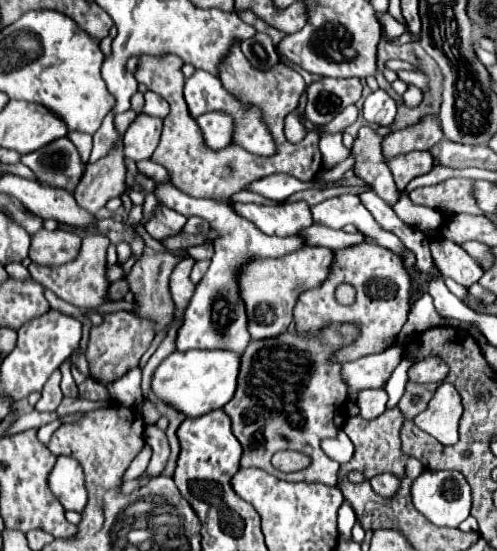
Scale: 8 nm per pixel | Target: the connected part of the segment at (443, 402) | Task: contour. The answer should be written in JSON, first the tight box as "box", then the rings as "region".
{"box":[414,384,462,446],"region":[[[440,384],[428,408],[414,418],[414,424],[434,436],[440,444],[452,446],[458,442],[458,422],[462,416],[460,394],[452,384]]]}

